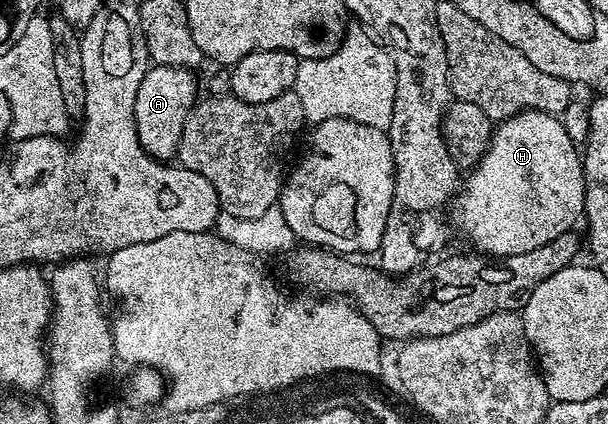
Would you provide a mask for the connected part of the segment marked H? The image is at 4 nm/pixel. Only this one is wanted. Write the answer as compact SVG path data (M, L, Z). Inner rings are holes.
M520 111L510 119L503 119L493 128L490 136L488 149L482 155L477 167L465 176L460 190L456 195L456 204L458 203L458 223L462 226L462 231L475 243L479 252L485 253L491 257L501 257L503 255L515 255L516 253L528 253L528 249L540 249L540 245L548 245L556 237L560 237L564 232L571 230L575 226L574 222L581 220L584 215L586 205L586 182L582 173L582 156L579 148L564 133L564 125L558 115L550 115L547 111Z

